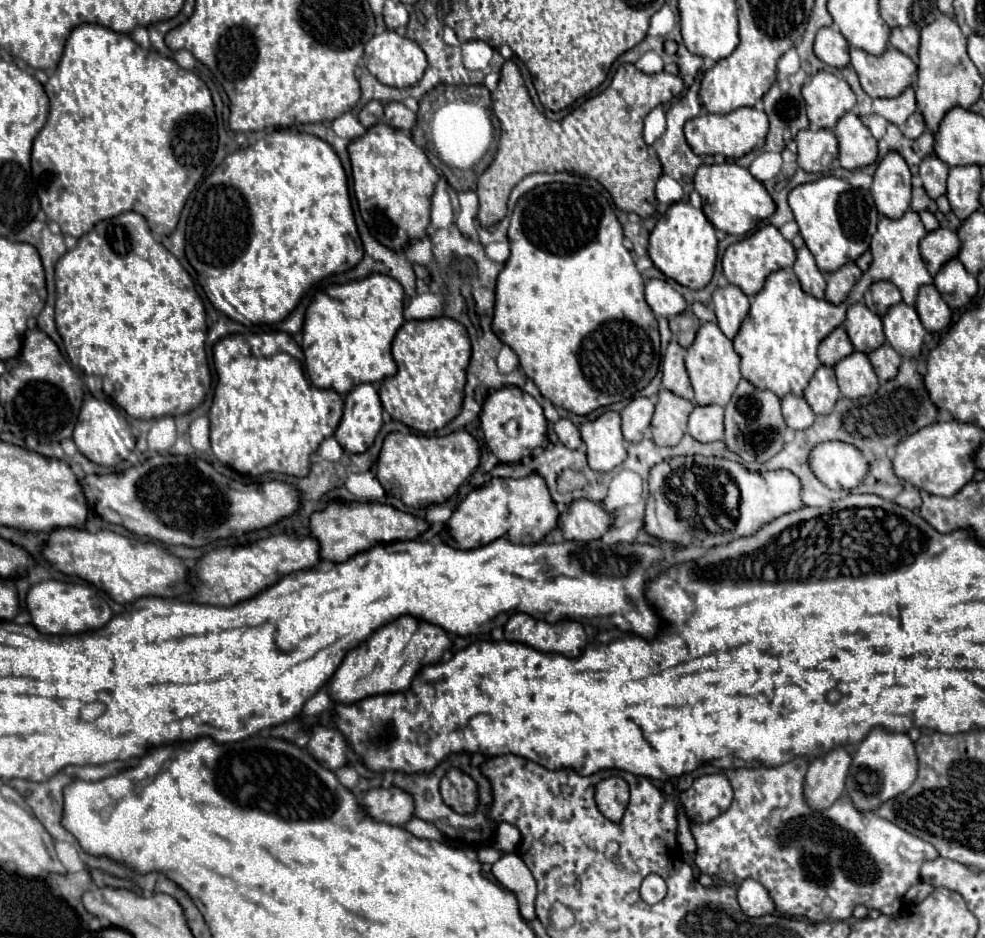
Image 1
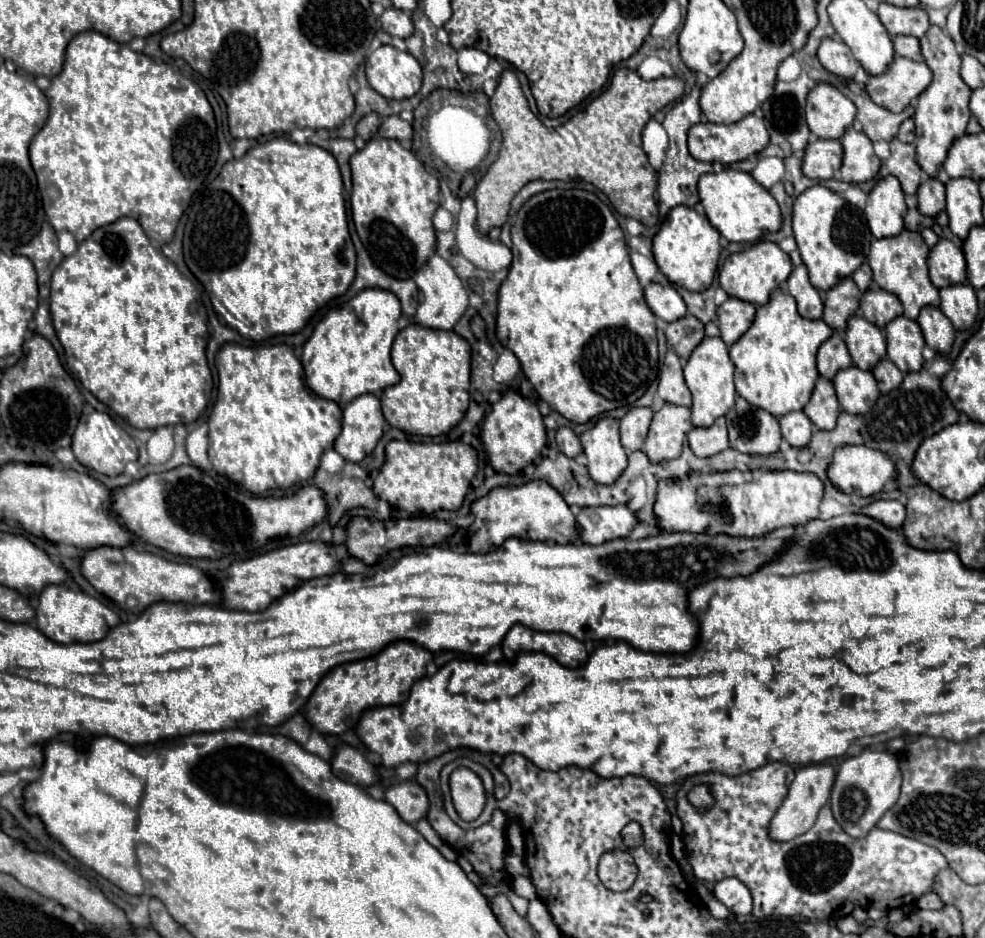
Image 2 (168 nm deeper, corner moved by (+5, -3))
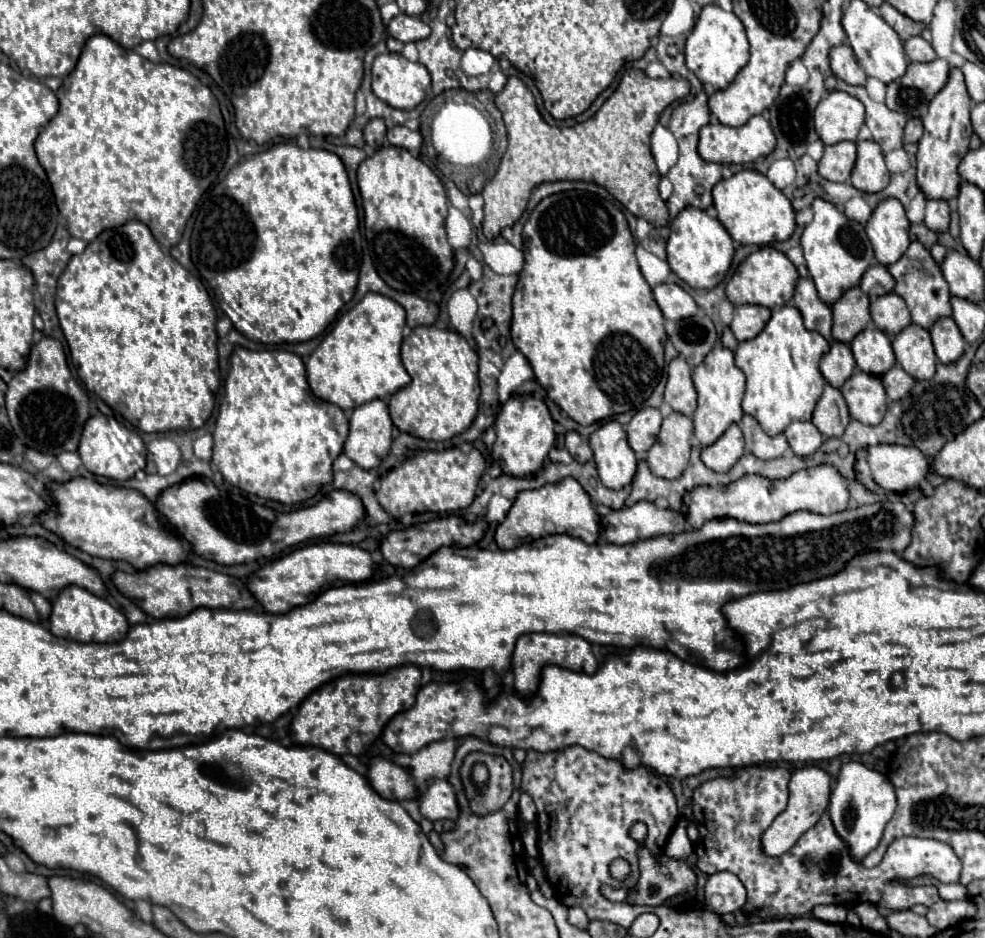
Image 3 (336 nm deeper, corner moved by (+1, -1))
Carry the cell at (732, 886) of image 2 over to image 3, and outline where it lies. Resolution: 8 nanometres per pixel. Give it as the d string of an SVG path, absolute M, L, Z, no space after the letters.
M715 872L705 884L705 908L715 914L735 912L745 904L745 886L731 872Z

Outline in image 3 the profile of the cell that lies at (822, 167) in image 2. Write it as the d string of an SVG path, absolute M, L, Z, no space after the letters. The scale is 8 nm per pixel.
M839 142L825 146L825 154L819 162L819 174L831 182L847 182L857 160L855 142Z

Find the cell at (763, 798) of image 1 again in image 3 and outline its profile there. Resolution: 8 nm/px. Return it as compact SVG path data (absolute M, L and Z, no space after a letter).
M741 768L737 770L735 778L715 778L711 782L701 784L693 792L693 820L699 828L699 842L695 844L695 854L697 854L697 868L705 874L715 874L715 872L731 872L735 874L745 890L747 890L747 904L743 906L743 912L755 914L759 918L787 918L787 916L807 916L811 914L813 906L817 904L849 904L855 906L859 902L871 902L887 910L907 910L913 908L915 904L925 904L931 906L937 902L939 894L935 886L919 886L919 888L907 888L895 880L903 878L915 878L921 874L931 874L939 882L959 882L961 876L961 860L953 852L953 848L945 842L931 840L931 838L897 838L889 848L883 858L883 862L875 868L865 868L863 864L857 864L851 860L847 844L835 834L835 828L831 824L829 814L825 812L821 820L805 832L791 852L785 852L779 858L769 858L761 850L761 834L767 830L767 826L773 822L777 814L781 814L781 808L785 808L785 798L787 798L787 784L789 784L791 772L787 768Z

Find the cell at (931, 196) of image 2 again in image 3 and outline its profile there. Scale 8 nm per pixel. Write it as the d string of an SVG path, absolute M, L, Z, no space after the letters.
M927 200L925 226L937 234L949 230L949 206L945 200Z

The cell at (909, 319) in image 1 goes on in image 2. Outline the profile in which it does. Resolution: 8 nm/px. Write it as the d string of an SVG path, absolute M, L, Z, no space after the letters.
M905 316L893 318L885 326L887 338L887 358L901 370L901 372L917 372L923 366L921 350L925 346L921 328L915 320Z

